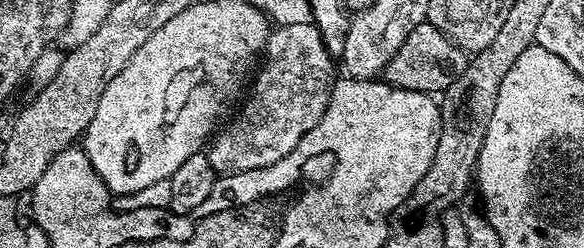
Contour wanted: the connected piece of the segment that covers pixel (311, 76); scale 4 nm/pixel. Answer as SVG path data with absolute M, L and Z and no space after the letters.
M312 21L276 26L270 32L263 60L252 78L251 88L243 104L236 110L232 120L212 138L208 146L207 156L214 171L218 175L242 173L259 167L269 167L271 163L279 163L279 159L291 152L299 143L299 139L303 139L303 135L307 135L307 131L311 131L311 127L315 127L315 123L323 119L335 80L333 65L335 59L327 51L323 35Z

